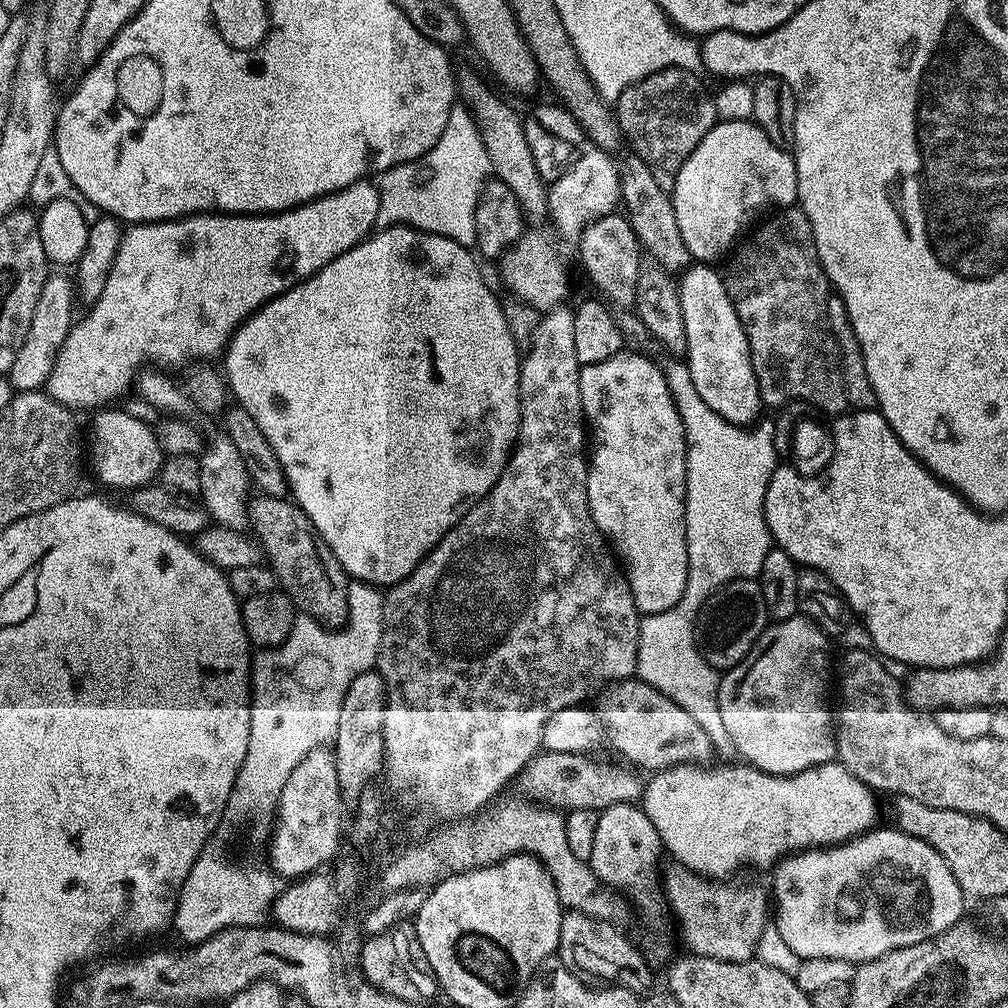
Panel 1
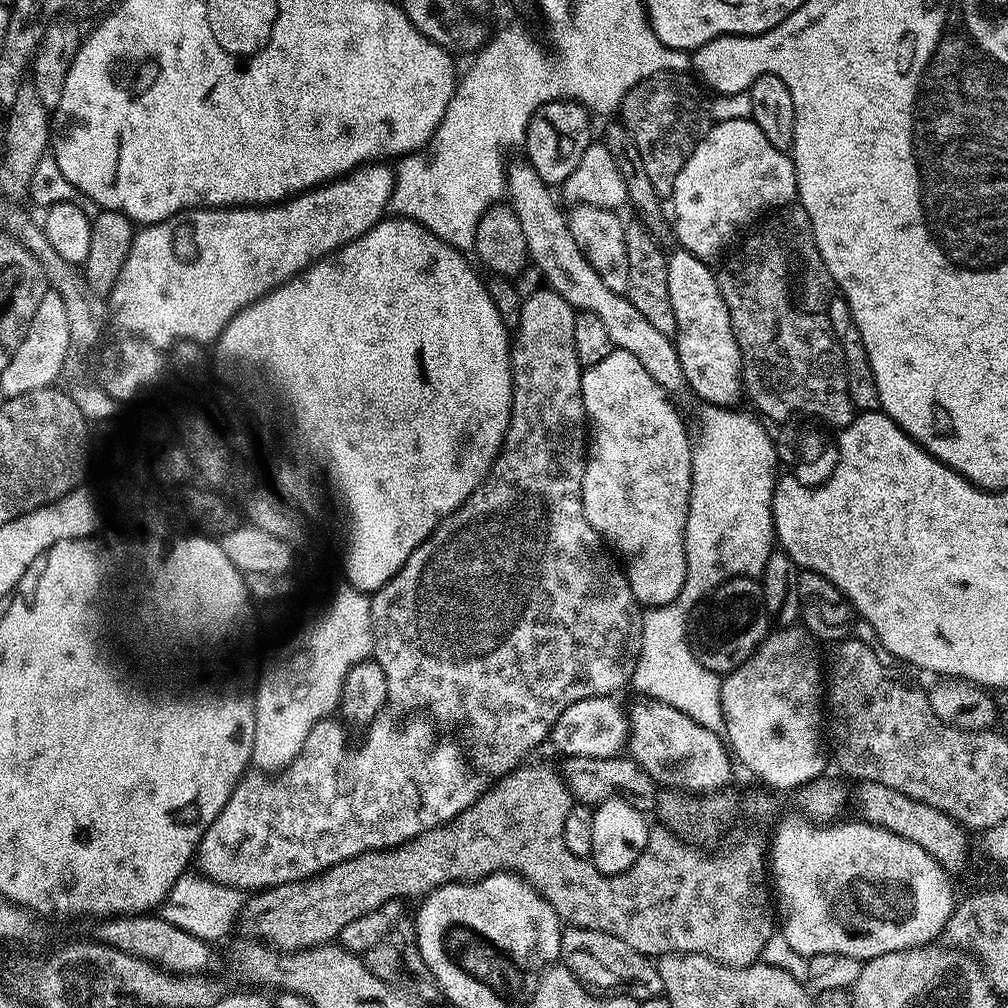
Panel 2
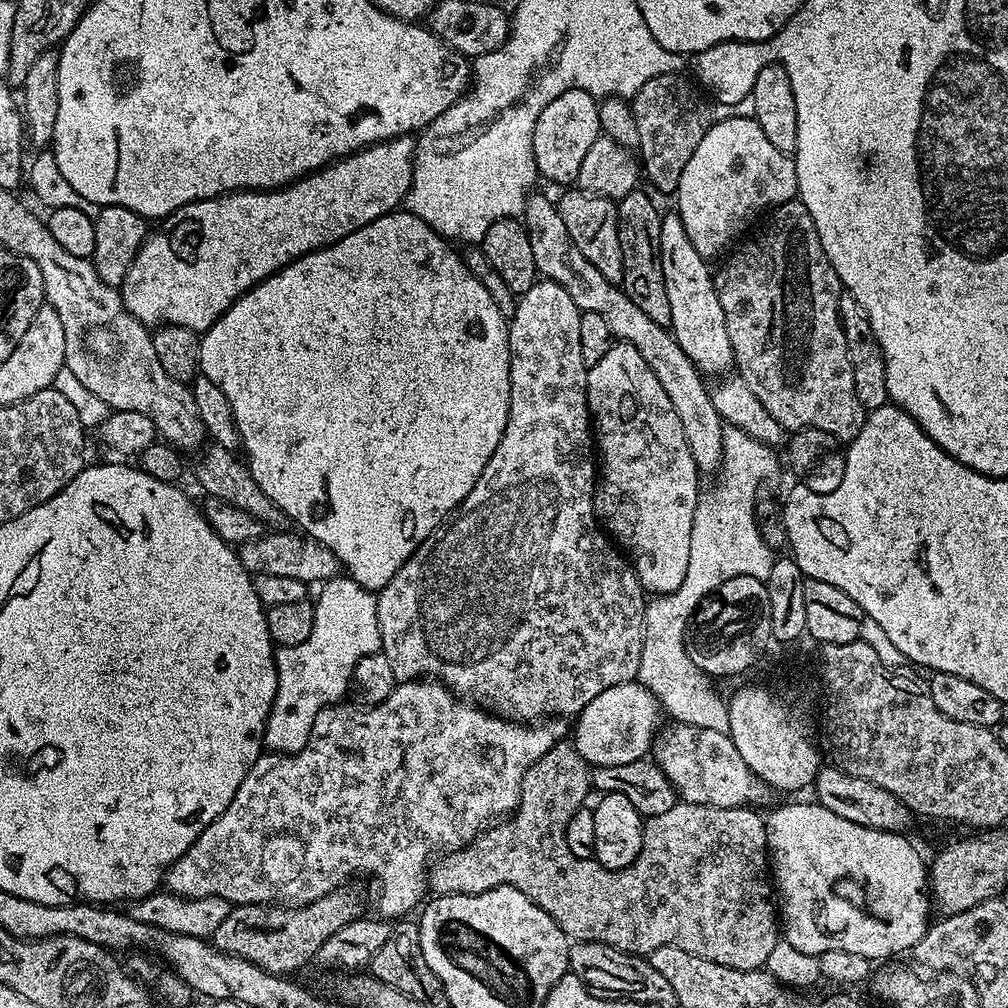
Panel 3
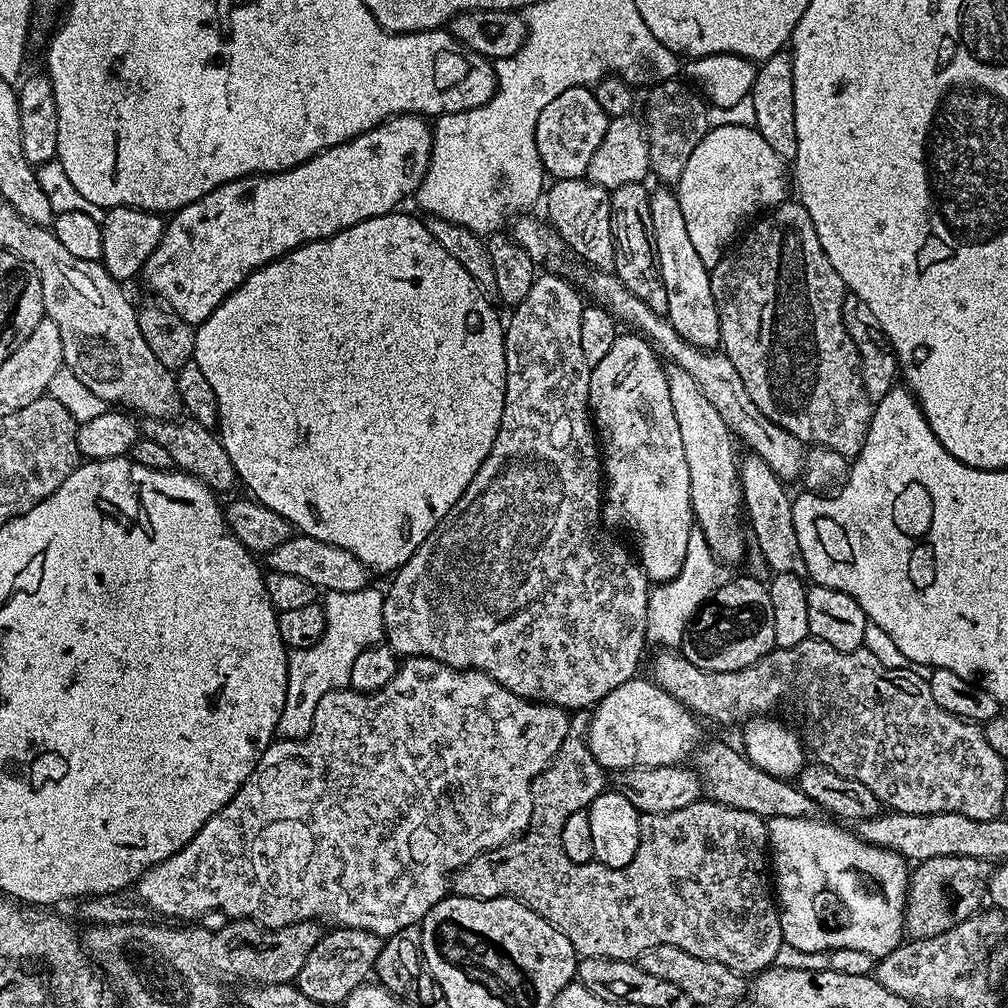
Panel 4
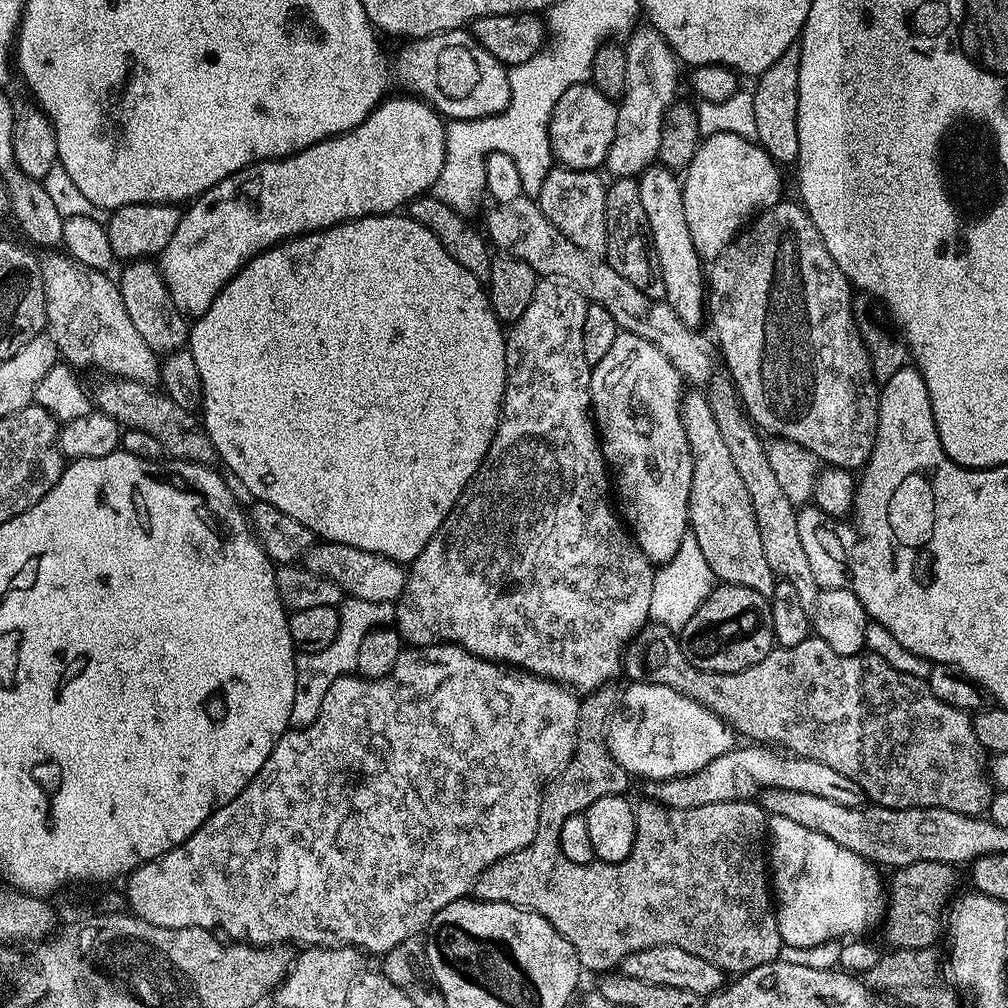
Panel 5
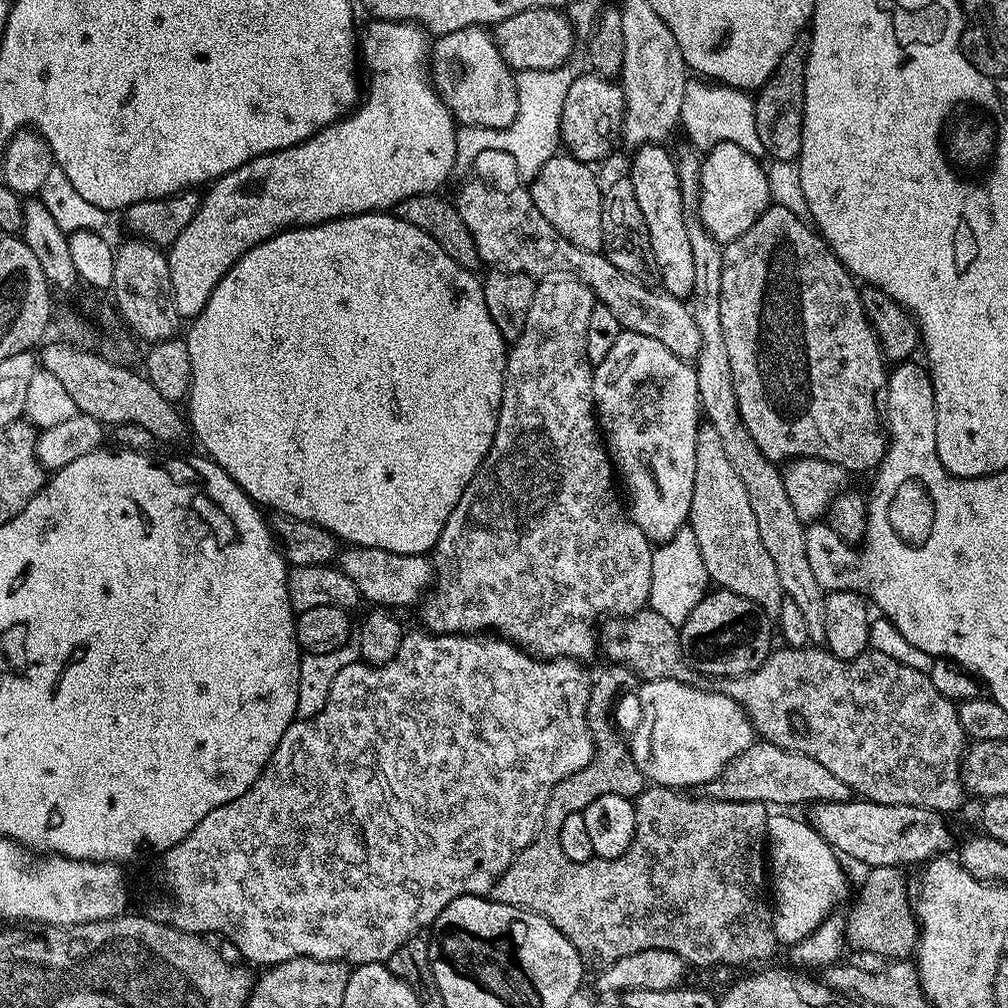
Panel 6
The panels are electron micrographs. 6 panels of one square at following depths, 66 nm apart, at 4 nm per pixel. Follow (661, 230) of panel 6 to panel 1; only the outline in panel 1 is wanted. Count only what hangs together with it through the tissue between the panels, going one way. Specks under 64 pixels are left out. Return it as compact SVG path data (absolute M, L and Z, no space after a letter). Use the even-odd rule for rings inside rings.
M704 262L693 263L678 280L682 319L686 322L686 363L690 378L694 378L694 390L702 394L702 402L714 414L722 414L726 422L748 426L761 415L762 409L754 366L750 362L750 346L746 330L730 302L723 275L712 268L715 267Z

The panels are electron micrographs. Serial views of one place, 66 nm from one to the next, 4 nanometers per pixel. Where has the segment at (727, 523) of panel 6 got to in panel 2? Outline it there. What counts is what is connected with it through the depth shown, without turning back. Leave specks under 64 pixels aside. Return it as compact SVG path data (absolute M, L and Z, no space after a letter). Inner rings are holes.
M521 162L507 165L506 192L513 210L518 214L518 222L522 225L531 263L534 268L536 264L537 270L544 275L548 283L545 285L566 298L566 302L570 302L577 313L598 314L610 333L613 349L621 348L634 354L634 358L646 366L646 374L650 374L650 378L654 378L654 382L658 382L664 392L677 394L685 391L684 371L673 337L661 334L642 314L642 310L636 309L634 302L628 300L627 295L610 290L610 286L598 278L598 270L594 270L594 266L586 262L582 250L578 250L578 242L574 242L574 234L570 234L568 229L568 216L552 197L553 189L542 182L542 178L538 178L531 164Z

